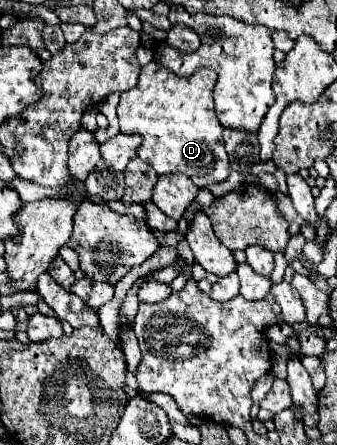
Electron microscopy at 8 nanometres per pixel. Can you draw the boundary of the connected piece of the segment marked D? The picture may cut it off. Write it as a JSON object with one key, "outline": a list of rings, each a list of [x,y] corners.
{"outline":[[[156,62],[144,66],[138,84],[122,92],[118,104],[120,132],[142,136],[138,158],[158,174],[182,172],[200,188],[224,182],[230,174],[230,160],[222,140],[224,128],[214,114],[214,84],[216,72],[208,68],[200,68],[192,76],[182,78],[164,66],[156,66]]]}

